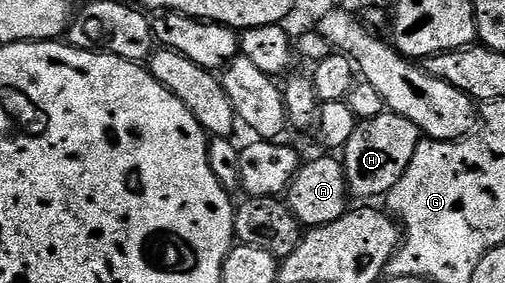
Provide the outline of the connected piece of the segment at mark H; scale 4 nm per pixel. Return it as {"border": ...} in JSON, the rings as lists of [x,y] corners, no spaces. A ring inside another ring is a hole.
{"border":[[[385,111],[369,121],[360,121],[354,135],[345,143],[342,150],[344,174],[348,180],[348,191],[353,198],[383,198],[402,179],[406,167],[410,167],[410,159],[414,159],[414,151],[422,140],[422,134],[410,119],[402,119],[402,115]]]}

